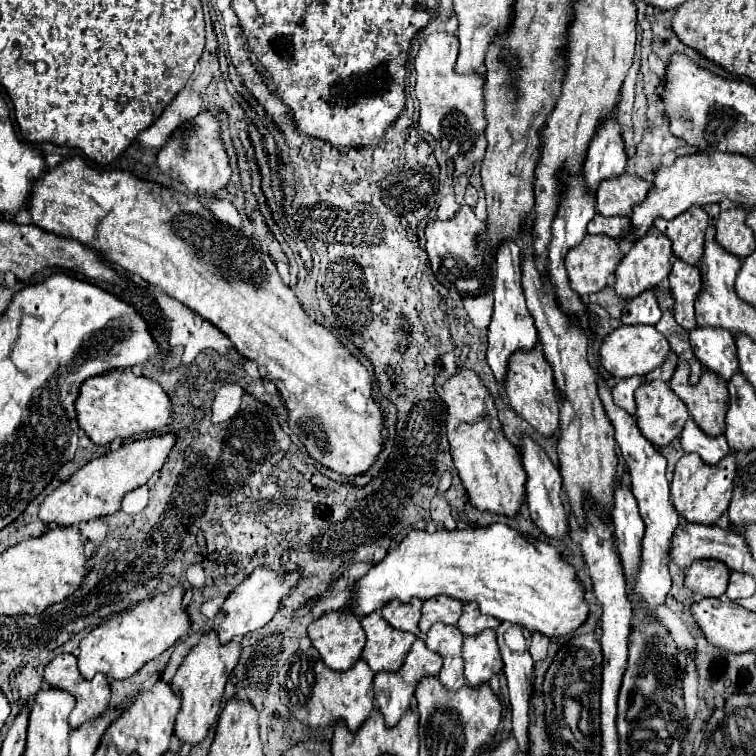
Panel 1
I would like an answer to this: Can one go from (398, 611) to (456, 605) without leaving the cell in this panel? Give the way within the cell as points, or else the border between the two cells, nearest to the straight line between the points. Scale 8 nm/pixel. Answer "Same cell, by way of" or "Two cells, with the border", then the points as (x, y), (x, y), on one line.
Two cells, with the border (421, 637), (420, 629), (418, 628), (418, 622), (420, 621), (422, 615), (421, 609), (423, 601)

